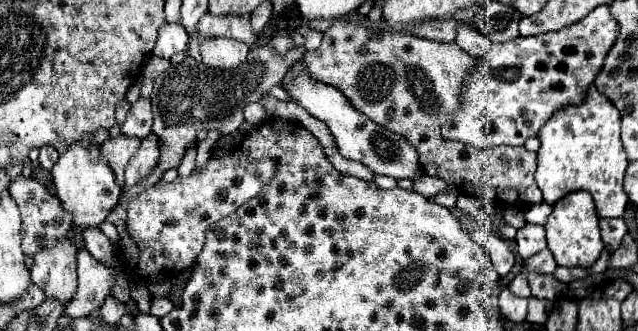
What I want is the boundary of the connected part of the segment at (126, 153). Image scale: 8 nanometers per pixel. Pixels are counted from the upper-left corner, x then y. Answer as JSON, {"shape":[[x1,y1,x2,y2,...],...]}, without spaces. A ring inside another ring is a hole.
{"shape":[[118,136,118,138,106,140,100,146,100,152,108,160,108,166,114,170,116,182,120,186,124,184,124,166,136,154,136,150,140,148,140,142,142,142,140,138,124,138,124,136]]}

